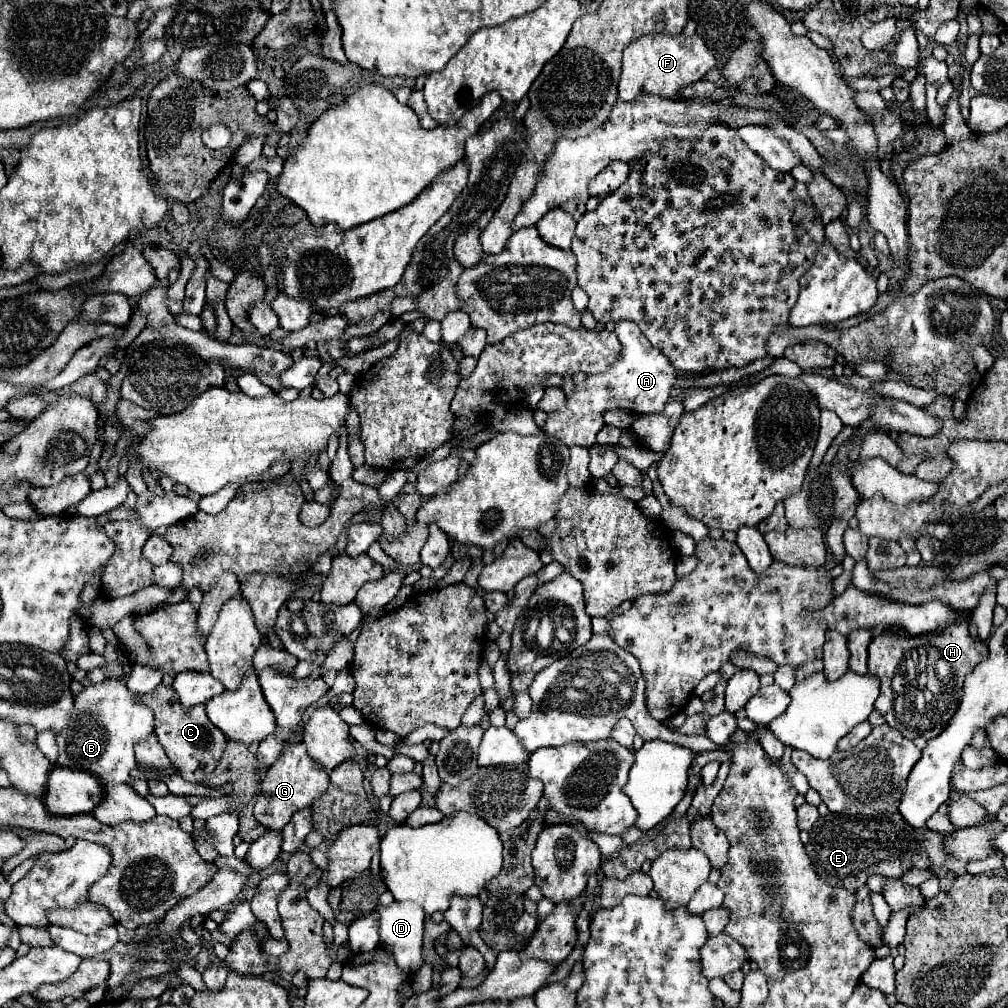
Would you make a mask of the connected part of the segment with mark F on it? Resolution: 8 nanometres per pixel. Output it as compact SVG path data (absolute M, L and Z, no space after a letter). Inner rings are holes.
M657 33L657 35L639 37L623 51L619 99L633 101L641 93L651 93L651 95L673 99L679 95L683 87L703 79L705 73L711 71L713 67L715 67L715 57L699 35L669 37L669 35Z

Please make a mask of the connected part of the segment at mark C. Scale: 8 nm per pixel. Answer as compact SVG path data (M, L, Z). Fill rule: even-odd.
M159 685L153 693L145 693L145 695L137 695L137 697L143 705L153 709L155 735L157 735L161 747L165 749L167 757L171 759L173 767L177 767L179 775L185 781L201 785L203 779L213 773L213 769L217 767L217 763L223 755L225 743L227 743L227 737L223 735L223 731L209 721L205 707L191 707L189 711L181 711L181 707L177 707L177 693L171 687Z

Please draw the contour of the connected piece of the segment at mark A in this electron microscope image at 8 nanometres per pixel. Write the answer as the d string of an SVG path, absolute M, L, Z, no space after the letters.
M619 321L615 329L617 337L623 343L621 357L613 367L609 367L603 375L589 375L585 383L575 387L575 395L567 397L567 405L563 411L549 413L545 423L545 431L557 439L561 439L567 447L591 447L595 443L597 431L601 431L603 413L607 409L625 407L633 413L661 413L663 405L671 397L671 387L677 383L677 369L669 363L669 359L655 349L645 335L641 335L639 327L631 321Z

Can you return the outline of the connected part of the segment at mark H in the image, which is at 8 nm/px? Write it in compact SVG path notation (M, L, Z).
M959 619L941 633L925 633L919 637L909 637L901 633L881 633L869 643L869 673L881 679L881 693L875 701L875 709L885 717L885 723L897 729L907 739L923 735L925 739L937 737L957 711L963 695L963 679L975 665L987 659L987 645L977 641L967 631L967 621Z

